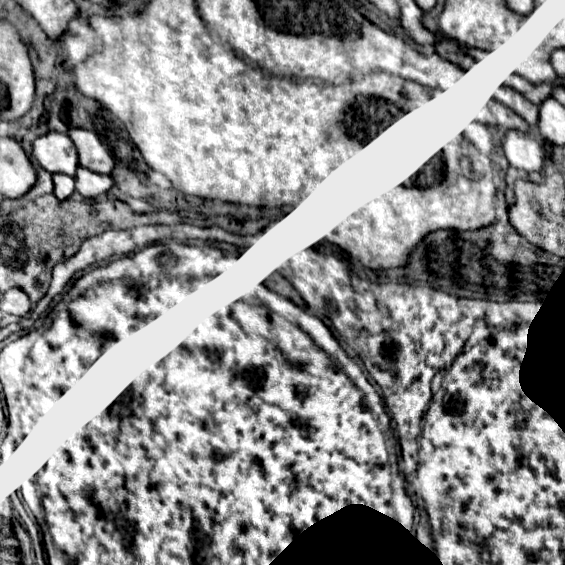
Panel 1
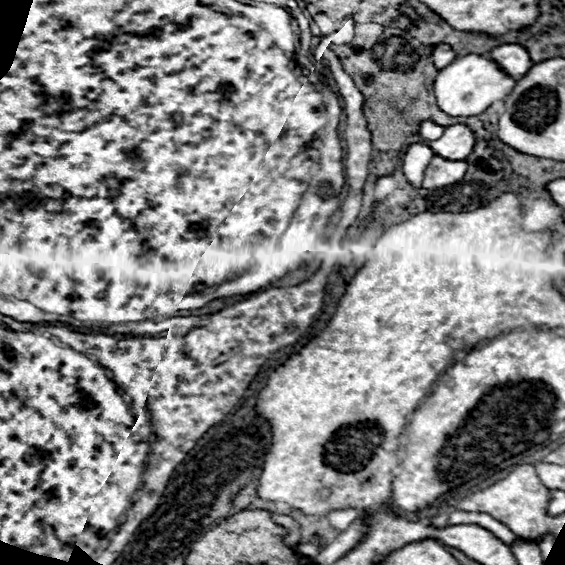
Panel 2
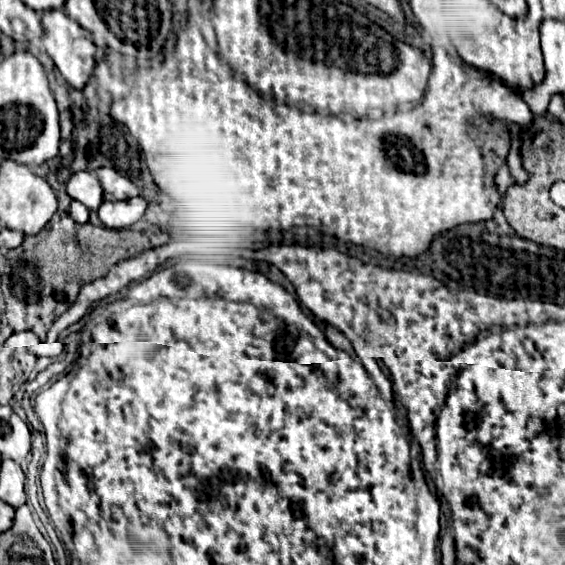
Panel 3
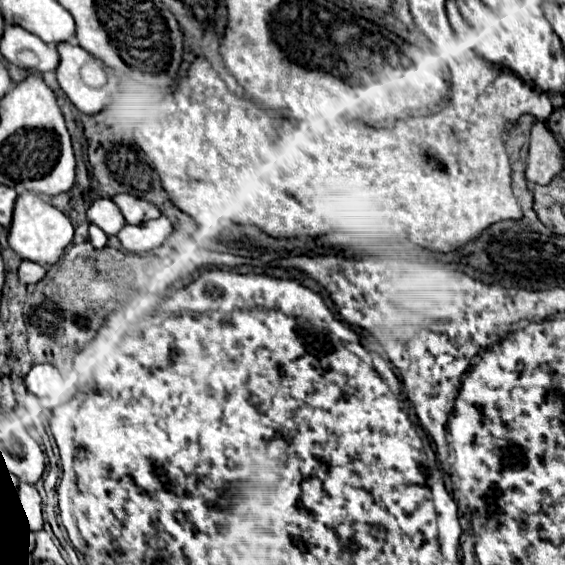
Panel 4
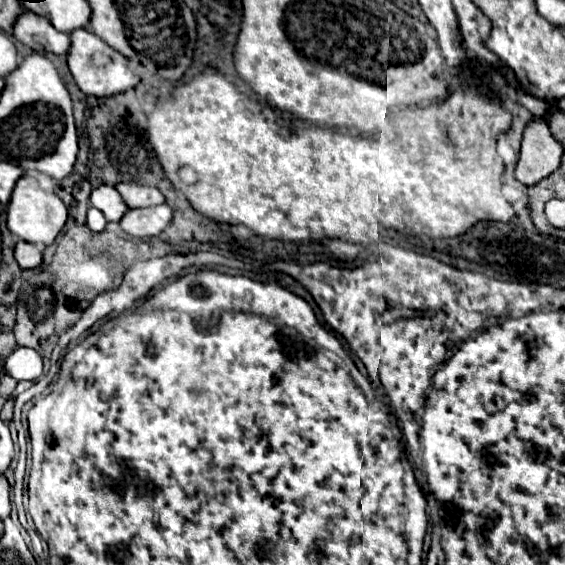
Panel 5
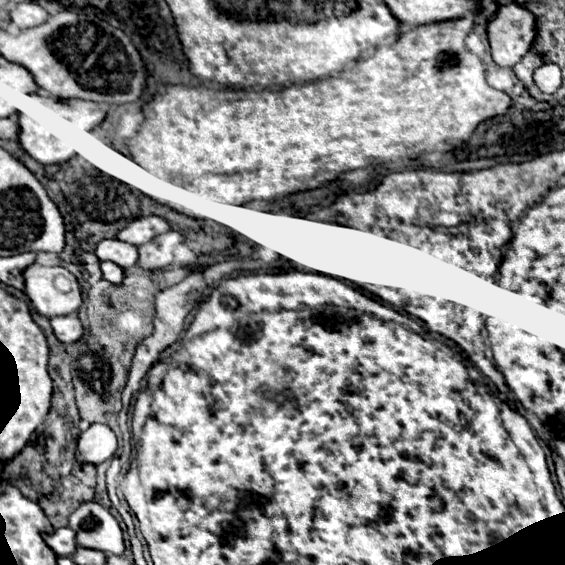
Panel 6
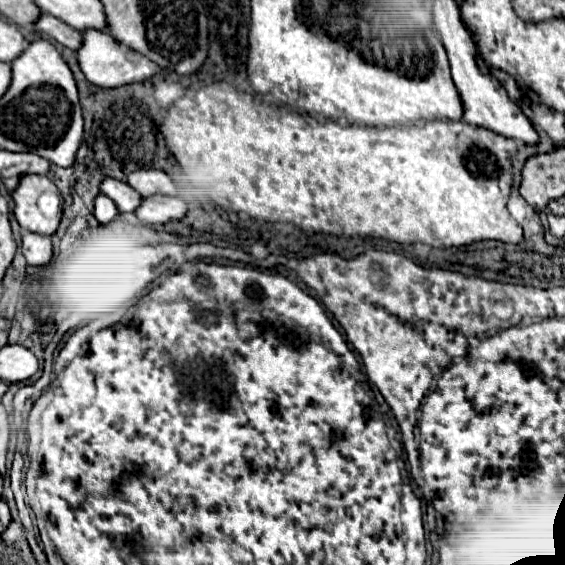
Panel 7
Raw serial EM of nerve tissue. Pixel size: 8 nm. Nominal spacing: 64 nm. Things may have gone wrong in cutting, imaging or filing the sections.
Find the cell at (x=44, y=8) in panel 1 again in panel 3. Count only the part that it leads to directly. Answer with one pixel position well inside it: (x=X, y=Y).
(x=61, y=31)

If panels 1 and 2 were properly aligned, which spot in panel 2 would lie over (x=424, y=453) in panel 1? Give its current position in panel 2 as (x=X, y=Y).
(x=63, y=354)

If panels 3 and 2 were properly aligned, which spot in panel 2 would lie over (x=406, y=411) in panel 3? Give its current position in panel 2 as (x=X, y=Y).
(x=117, y=335)

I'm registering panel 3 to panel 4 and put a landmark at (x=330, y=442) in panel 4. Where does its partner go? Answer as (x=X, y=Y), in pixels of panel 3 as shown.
(x=314, y=436)

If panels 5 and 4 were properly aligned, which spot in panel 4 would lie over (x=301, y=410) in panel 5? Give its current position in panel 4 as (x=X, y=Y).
(x=326, y=405)

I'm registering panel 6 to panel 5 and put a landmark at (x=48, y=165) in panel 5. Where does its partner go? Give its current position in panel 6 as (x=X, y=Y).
(x=40, y=245)

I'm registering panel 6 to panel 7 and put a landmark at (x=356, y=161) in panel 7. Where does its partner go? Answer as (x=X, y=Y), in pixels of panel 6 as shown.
(x=332, y=111)

